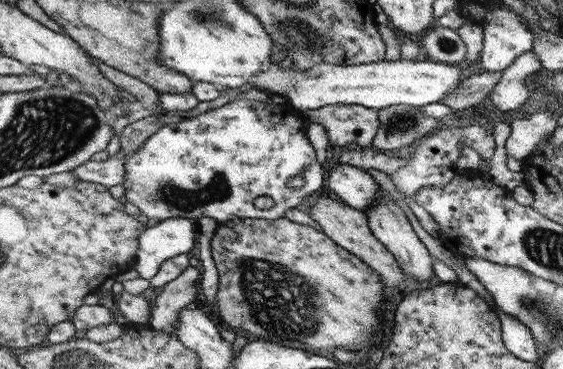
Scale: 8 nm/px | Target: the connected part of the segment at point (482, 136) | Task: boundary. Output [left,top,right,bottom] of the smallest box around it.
[387,124,496,199]

